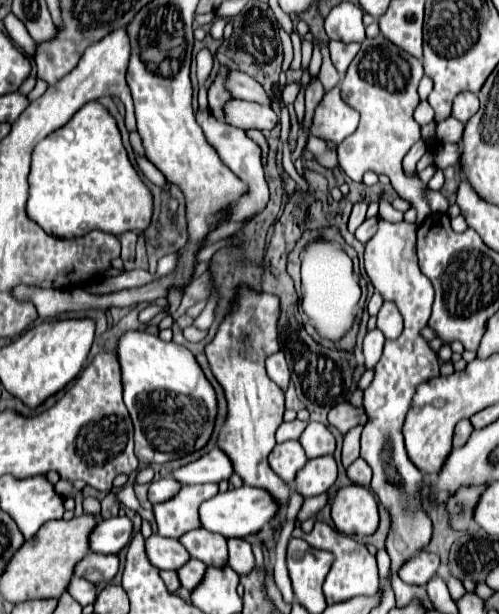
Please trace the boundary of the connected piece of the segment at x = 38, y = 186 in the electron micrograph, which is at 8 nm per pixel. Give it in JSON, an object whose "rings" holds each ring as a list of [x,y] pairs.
{"rings":[[[98,101],[86,103],[64,127],[34,147],[28,183],[28,217],[54,237],[74,239],[94,229],[118,237],[134,229],[146,231],[152,223],[152,191],[130,163],[116,119]]]}

